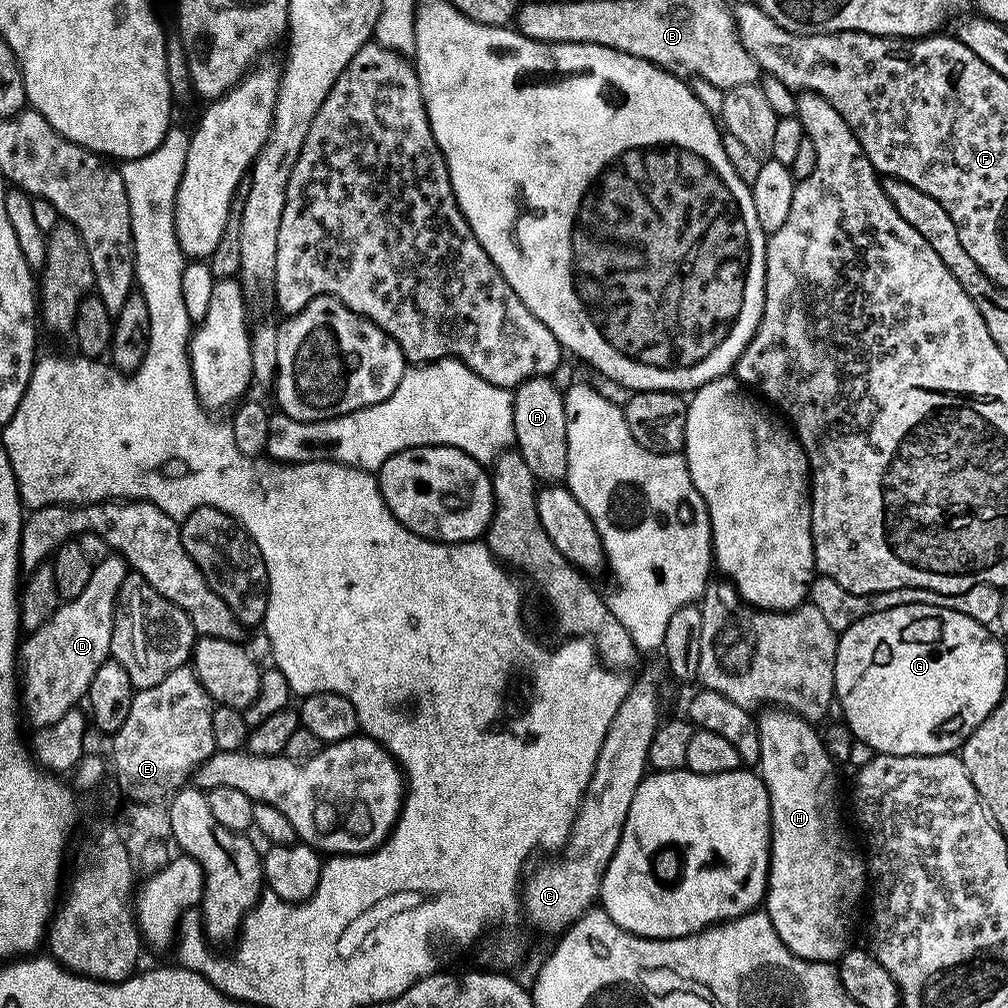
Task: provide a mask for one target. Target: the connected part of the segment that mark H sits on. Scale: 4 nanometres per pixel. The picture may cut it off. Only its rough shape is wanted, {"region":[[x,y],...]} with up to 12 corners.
{"region":[[759,713],[766,911],[803,960],[848,951],[870,877],[823,738]]}

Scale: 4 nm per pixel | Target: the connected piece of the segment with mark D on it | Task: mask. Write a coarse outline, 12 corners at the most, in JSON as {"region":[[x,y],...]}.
{"region":[[115,554],[23,641],[22,712],[50,726],[110,659]]}

